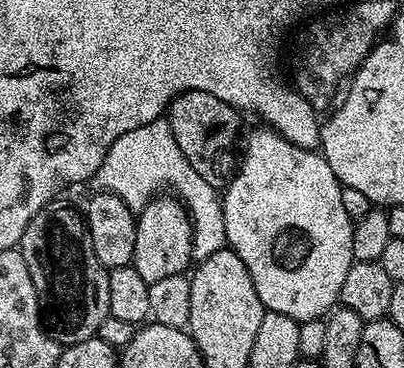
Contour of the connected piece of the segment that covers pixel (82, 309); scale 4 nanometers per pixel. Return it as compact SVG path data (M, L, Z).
M51 201L28 221L20 250L36 285L42 326L63 348L97 336L100 321L110 315L108 305L109 270L100 265L92 249L90 234L81 210Z

